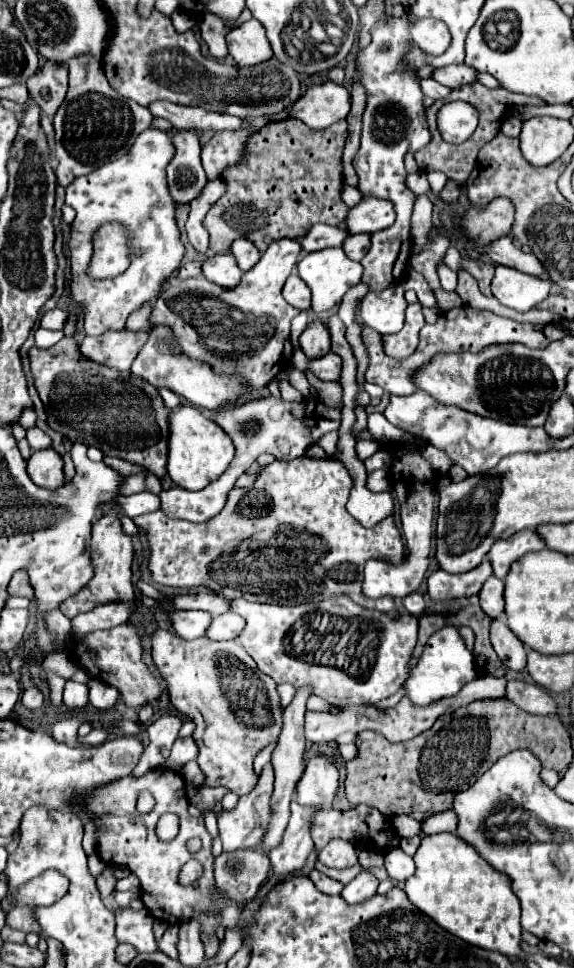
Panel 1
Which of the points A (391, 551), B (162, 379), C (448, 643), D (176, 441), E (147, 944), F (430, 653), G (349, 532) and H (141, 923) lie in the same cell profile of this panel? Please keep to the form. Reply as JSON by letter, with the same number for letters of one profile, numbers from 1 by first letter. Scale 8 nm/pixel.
{"A":1,"B":2,"C":3,"D":4,"E":5,"F":3,"G":1,"H":5}

